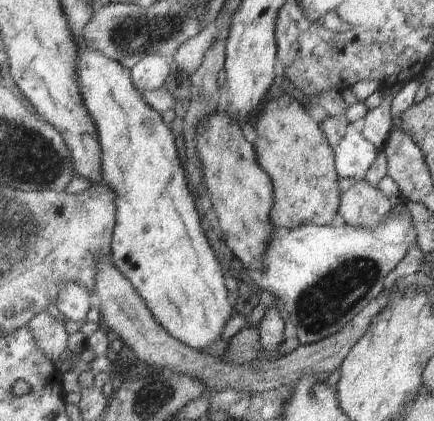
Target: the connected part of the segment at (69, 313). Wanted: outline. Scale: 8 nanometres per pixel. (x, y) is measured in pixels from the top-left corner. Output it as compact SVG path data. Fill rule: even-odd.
M62 283L58 293L57 308L67 320L77 325L86 323L88 311L94 308L93 295L80 283Z

